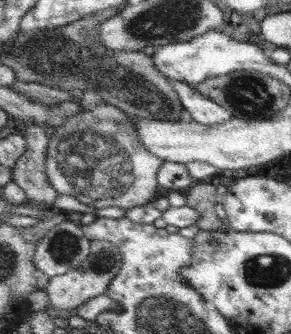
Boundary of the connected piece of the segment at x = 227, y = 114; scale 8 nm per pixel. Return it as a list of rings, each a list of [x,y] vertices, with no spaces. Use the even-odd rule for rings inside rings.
[[[171,81],[174,89],[182,99],[182,103],[187,110],[192,112],[194,119],[207,125],[223,123],[235,115],[221,104],[217,104],[210,97],[206,97],[201,91],[198,91],[193,84],[183,81]]]

